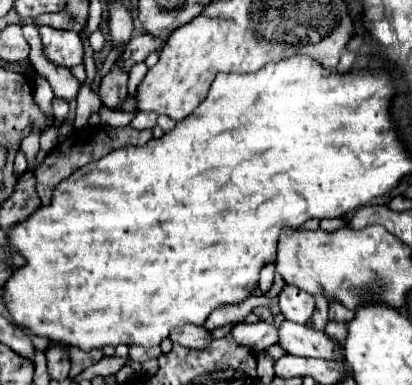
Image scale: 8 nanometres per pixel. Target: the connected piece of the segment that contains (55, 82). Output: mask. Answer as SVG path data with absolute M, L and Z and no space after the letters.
M23 26L23 34L25 34L25 38L27 38L29 46L31 46L29 62L35 68L35 72L39 76L43 76L51 84L51 88L53 88L53 92L55 92L57 98L63 98L67 102L73 100L77 96L77 92L79 92L79 86L81 86L77 82L77 78L69 72L69 68L57 66L51 60L47 60L45 52L43 52L41 36L39 36L39 32L37 32L35 26Z

